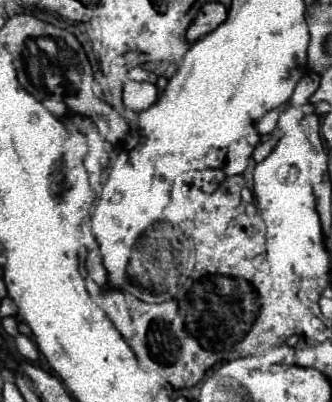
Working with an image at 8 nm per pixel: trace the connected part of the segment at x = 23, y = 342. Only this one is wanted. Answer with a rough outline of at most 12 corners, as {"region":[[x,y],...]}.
{"region":[[18,335],[16,347],[24,357],[36,361],[40,351],[30,335]]}

